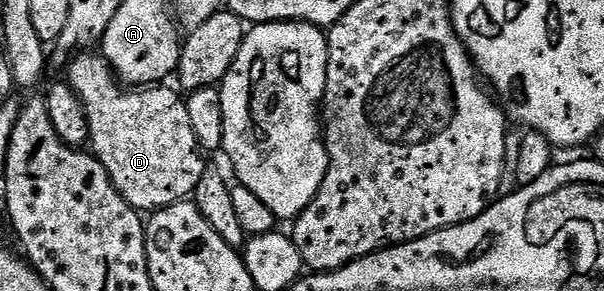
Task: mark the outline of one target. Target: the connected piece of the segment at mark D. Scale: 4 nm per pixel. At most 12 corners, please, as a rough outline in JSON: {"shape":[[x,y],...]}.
{"shape":[[100,52],[67,83],[129,206],[192,198],[207,171],[186,98],[130,91]]}

